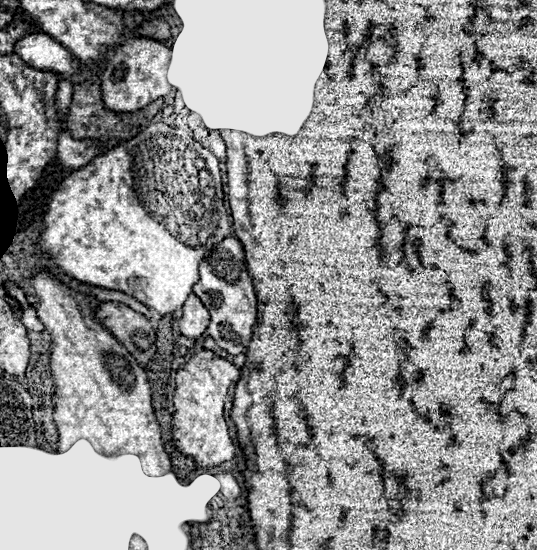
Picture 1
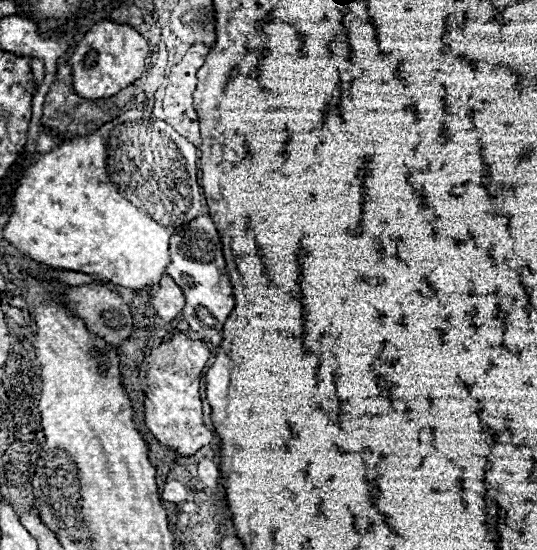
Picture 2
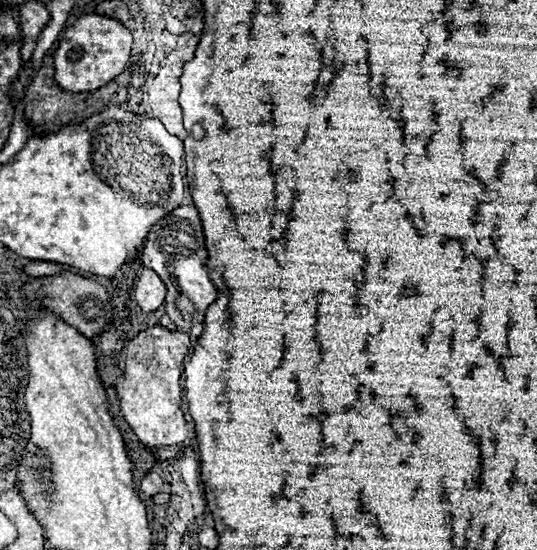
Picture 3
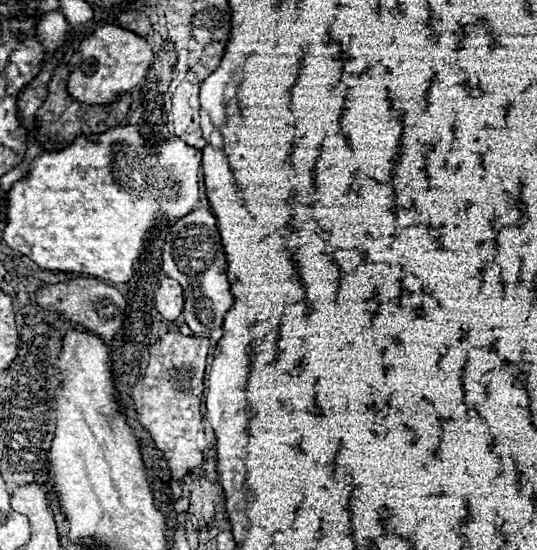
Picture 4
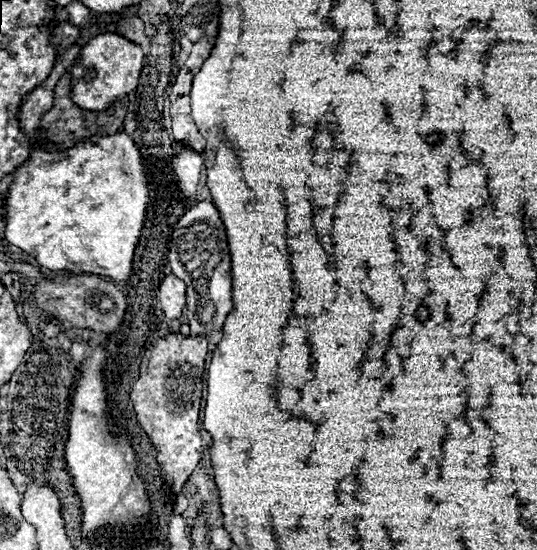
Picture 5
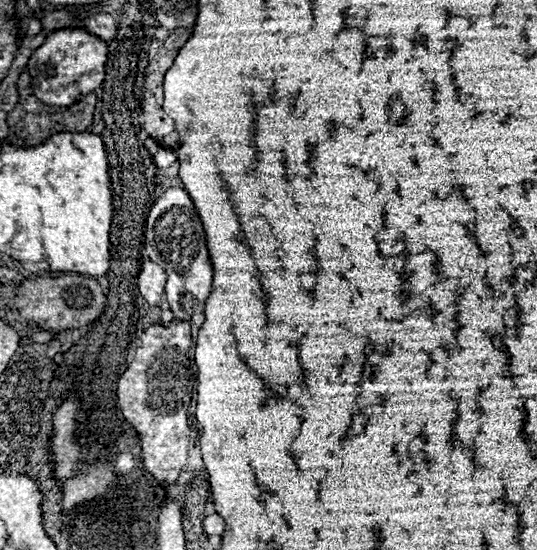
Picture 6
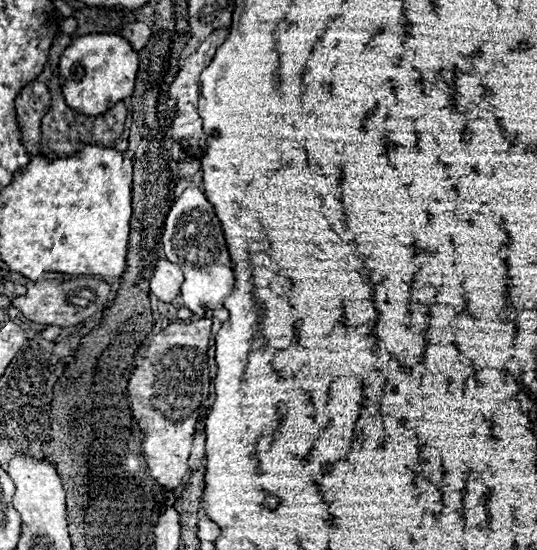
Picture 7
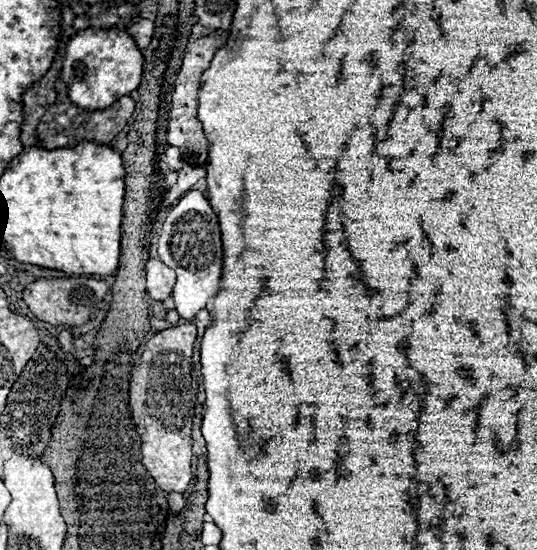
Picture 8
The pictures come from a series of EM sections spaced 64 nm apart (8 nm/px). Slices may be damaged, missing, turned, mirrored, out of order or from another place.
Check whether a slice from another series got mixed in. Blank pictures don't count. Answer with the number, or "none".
none

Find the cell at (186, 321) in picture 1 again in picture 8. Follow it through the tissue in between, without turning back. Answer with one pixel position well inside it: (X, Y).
(160, 280)

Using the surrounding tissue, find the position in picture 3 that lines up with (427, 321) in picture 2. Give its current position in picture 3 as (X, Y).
(409, 317)

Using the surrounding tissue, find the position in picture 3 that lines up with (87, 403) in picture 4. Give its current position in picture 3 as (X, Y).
(66, 401)

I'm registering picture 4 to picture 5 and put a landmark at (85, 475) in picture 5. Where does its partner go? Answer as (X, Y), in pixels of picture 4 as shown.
(78, 468)

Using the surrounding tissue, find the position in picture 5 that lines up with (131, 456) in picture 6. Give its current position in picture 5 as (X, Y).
(145, 464)

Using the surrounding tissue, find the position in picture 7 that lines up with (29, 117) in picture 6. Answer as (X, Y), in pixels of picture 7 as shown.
(59, 124)

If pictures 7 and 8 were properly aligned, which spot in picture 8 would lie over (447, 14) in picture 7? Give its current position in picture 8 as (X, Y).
(450, 16)

